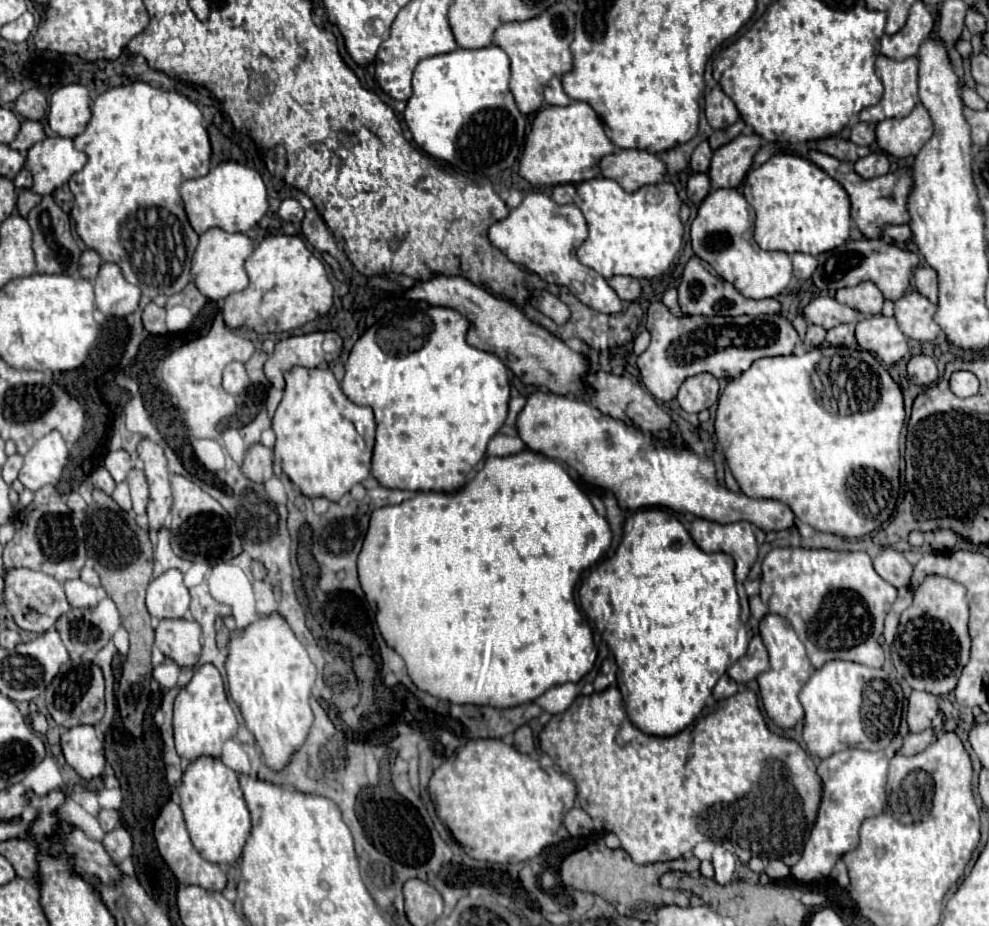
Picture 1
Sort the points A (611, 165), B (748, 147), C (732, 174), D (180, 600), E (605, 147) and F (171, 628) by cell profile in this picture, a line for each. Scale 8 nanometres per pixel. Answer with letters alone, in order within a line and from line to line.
A
B C
D
E
F

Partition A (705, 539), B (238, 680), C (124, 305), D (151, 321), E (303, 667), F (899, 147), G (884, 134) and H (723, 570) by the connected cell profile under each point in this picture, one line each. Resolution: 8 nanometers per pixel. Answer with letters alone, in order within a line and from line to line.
A
B E
C
D
F G
H

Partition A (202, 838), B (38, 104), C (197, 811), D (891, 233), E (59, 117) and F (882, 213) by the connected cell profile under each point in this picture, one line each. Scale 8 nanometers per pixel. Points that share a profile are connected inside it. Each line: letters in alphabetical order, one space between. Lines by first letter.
A C
B
D
E
F

